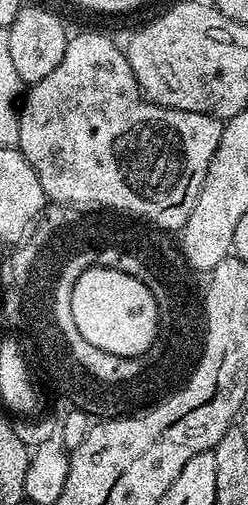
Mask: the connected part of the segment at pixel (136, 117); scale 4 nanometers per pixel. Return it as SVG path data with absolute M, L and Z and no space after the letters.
M105 33L72 34L63 63L59 63L47 79L28 86L27 92L19 105L17 145L31 167L35 167L50 202L93 200L142 212L173 231L185 226L195 199L199 199L211 155L215 155L215 147L219 147L223 125L218 118L168 109L146 99L122 46L117 46Z

